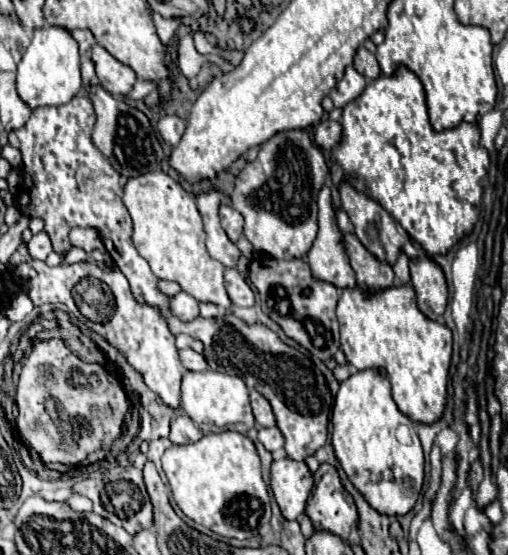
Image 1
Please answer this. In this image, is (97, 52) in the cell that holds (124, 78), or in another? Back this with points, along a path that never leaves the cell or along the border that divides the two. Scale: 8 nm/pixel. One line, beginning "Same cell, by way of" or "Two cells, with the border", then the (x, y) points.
Same cell, by way of (121, 81)

